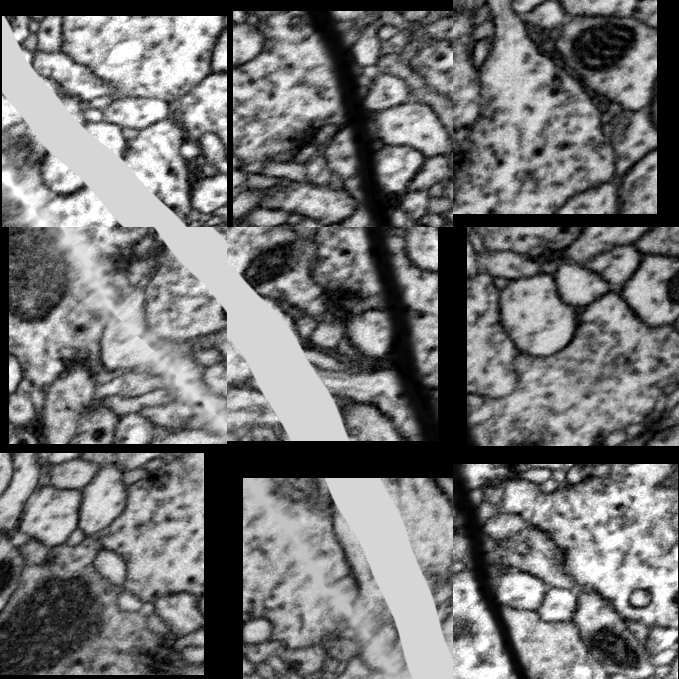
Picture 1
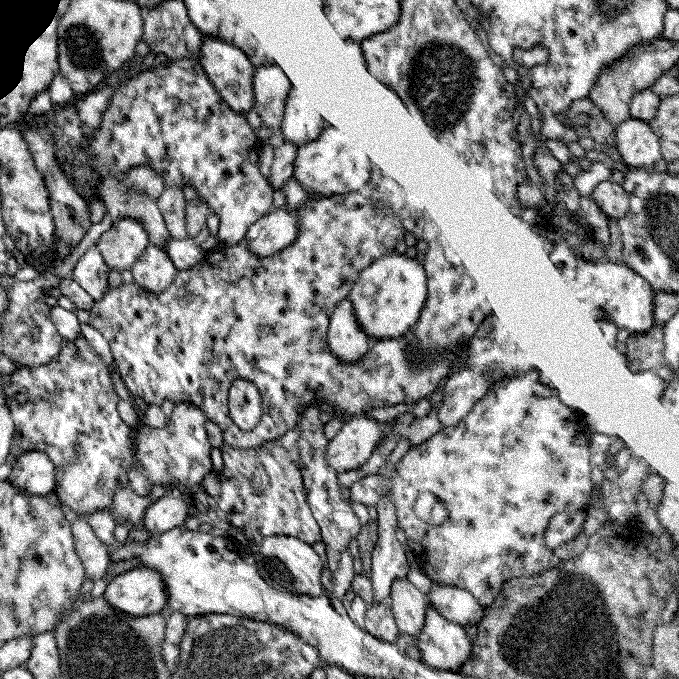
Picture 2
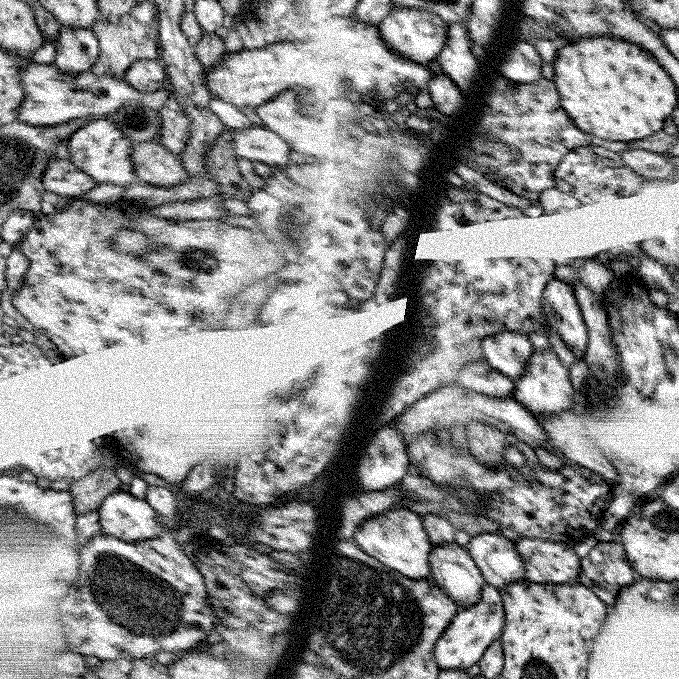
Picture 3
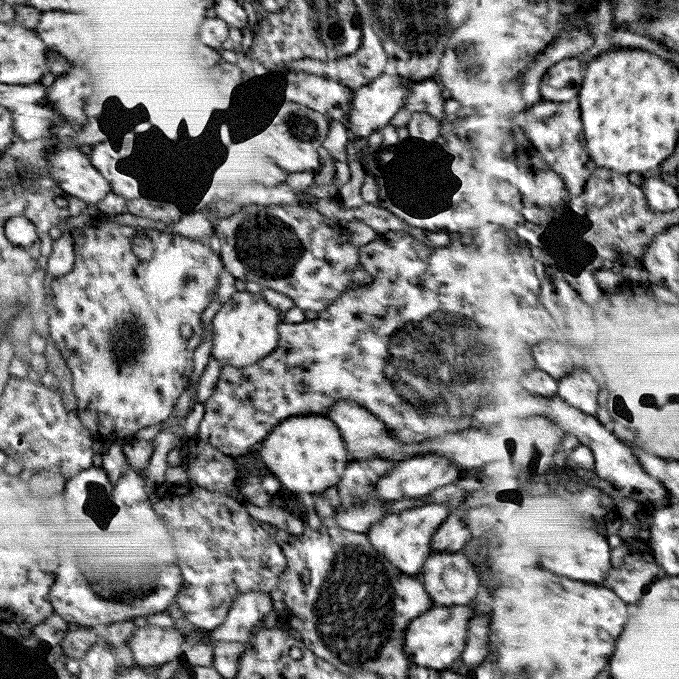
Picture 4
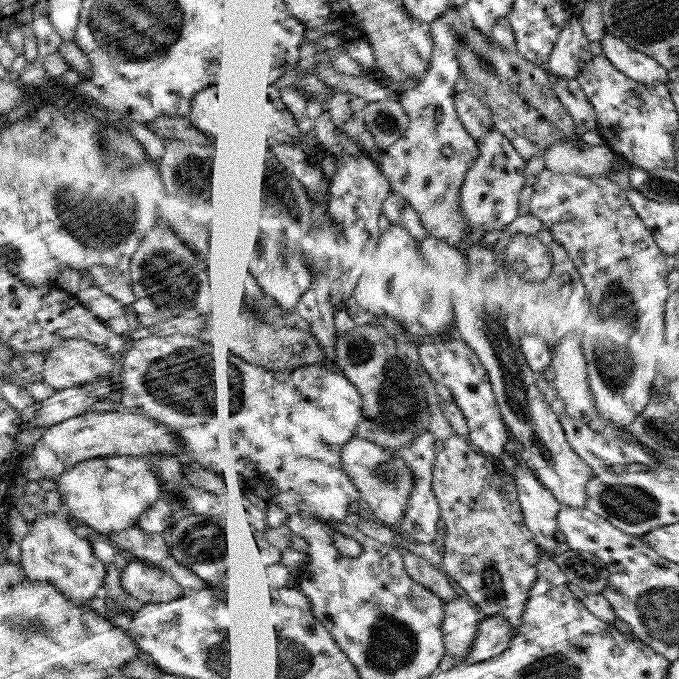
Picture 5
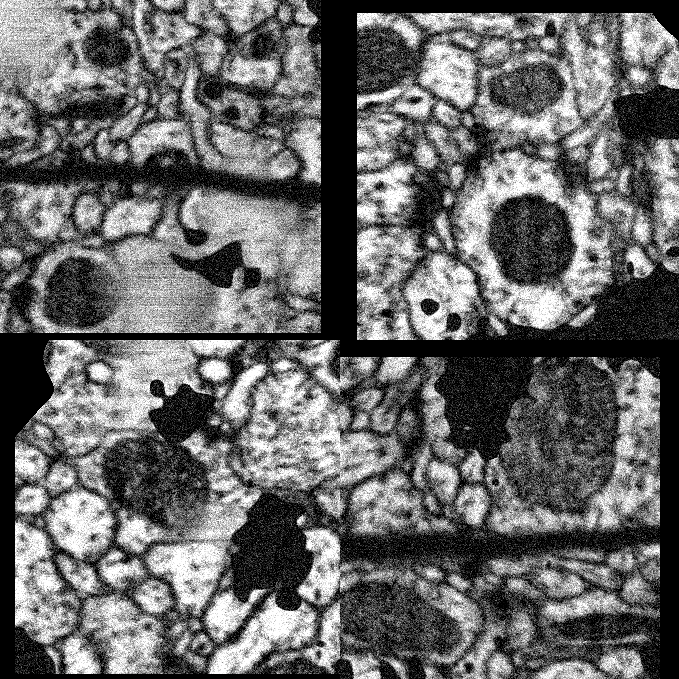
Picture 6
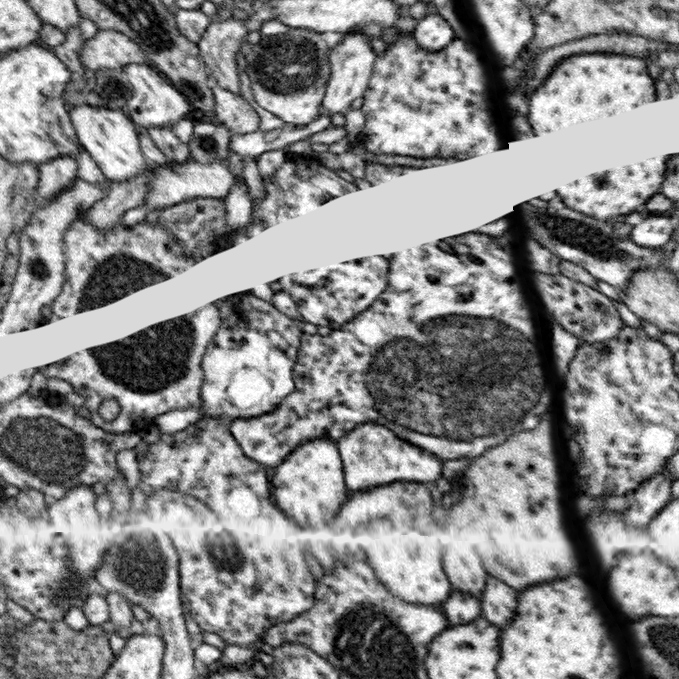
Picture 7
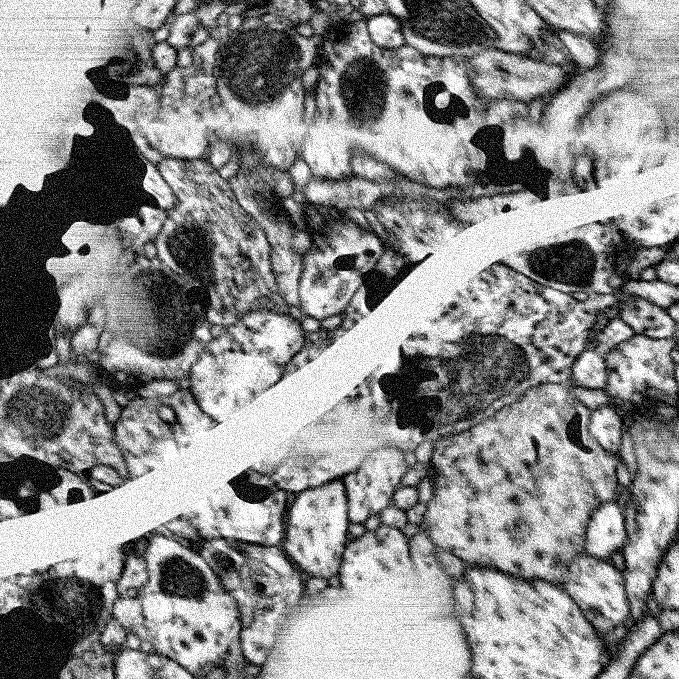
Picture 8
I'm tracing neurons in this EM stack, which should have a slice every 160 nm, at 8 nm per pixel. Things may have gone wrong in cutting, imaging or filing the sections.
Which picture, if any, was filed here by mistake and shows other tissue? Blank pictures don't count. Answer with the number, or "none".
5

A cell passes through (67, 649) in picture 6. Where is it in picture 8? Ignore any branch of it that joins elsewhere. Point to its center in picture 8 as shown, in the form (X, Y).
(607, 529)

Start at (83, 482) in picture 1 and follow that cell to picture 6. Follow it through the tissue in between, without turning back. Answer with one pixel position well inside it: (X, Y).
(197, 8)

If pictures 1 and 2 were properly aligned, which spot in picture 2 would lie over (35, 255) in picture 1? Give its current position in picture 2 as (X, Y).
(216, 648)

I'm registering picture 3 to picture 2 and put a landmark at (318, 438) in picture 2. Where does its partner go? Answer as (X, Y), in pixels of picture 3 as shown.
(347, 271)

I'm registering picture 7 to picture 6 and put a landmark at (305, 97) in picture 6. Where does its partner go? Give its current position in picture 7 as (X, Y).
(122, 19)

